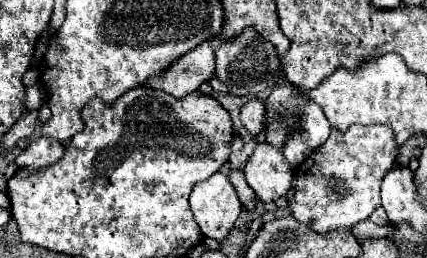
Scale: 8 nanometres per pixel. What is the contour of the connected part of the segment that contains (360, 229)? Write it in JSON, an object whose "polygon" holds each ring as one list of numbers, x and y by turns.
{"polygon":[[369,220,359,222,350,229,357,239,362,240,367,237,390,237,395,233,395,228,393,226,378,226]]}

